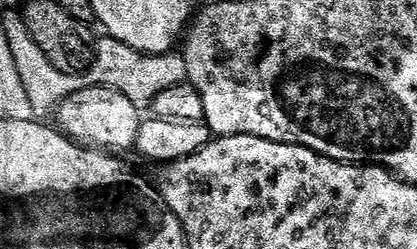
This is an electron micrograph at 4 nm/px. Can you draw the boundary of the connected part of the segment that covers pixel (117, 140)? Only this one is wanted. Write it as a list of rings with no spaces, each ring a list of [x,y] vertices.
[[[93,85],[68,96],[55,112],[59,130],[73,143],[87,145],[105,153],[132,151],[138,141],[138,129],[142,122],[141,108],[127,91],[116,91],[112,87]]]

